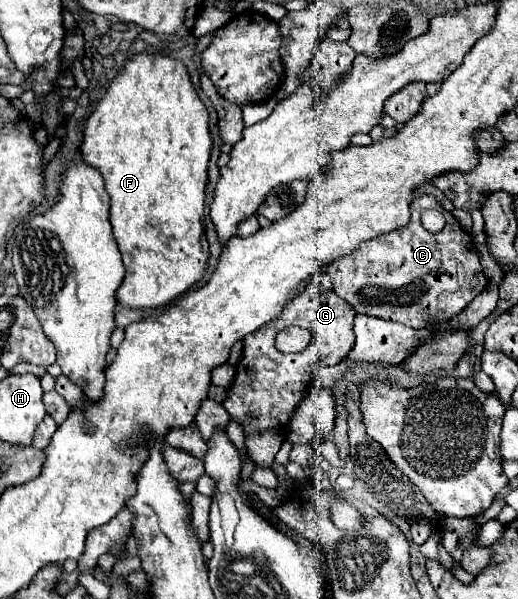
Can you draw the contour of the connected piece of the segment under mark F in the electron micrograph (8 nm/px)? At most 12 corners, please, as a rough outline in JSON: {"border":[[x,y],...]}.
{"border":[[135,53],[85,121],[123,307],[205,271],[209,111]]}

